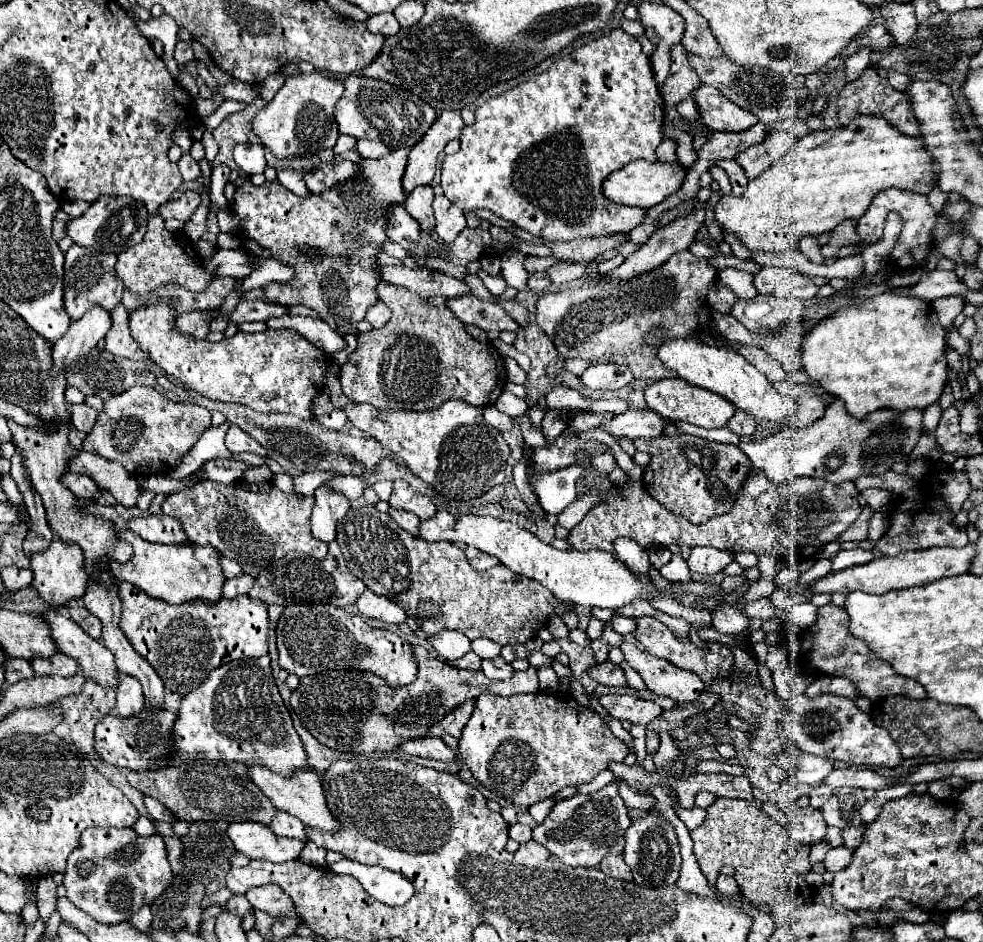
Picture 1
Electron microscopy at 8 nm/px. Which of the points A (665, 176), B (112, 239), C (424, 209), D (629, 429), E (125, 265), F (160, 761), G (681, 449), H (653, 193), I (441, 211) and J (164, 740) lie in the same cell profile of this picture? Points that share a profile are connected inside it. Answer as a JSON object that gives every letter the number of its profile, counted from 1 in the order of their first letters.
{"A":1,"B":2,"C":3,"D":4,"E":5,"F":6,"G":7,"H":1,"I":8,"J":6}

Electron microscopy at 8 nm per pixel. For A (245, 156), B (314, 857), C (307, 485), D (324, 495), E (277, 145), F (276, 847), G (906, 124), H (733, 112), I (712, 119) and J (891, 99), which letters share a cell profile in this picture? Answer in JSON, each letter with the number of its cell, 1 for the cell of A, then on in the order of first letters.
{"A":1,"B":2,"C":3,"D":4,"E":5,"F":6,"G":7,"H":8,"I":8,"J":7}

